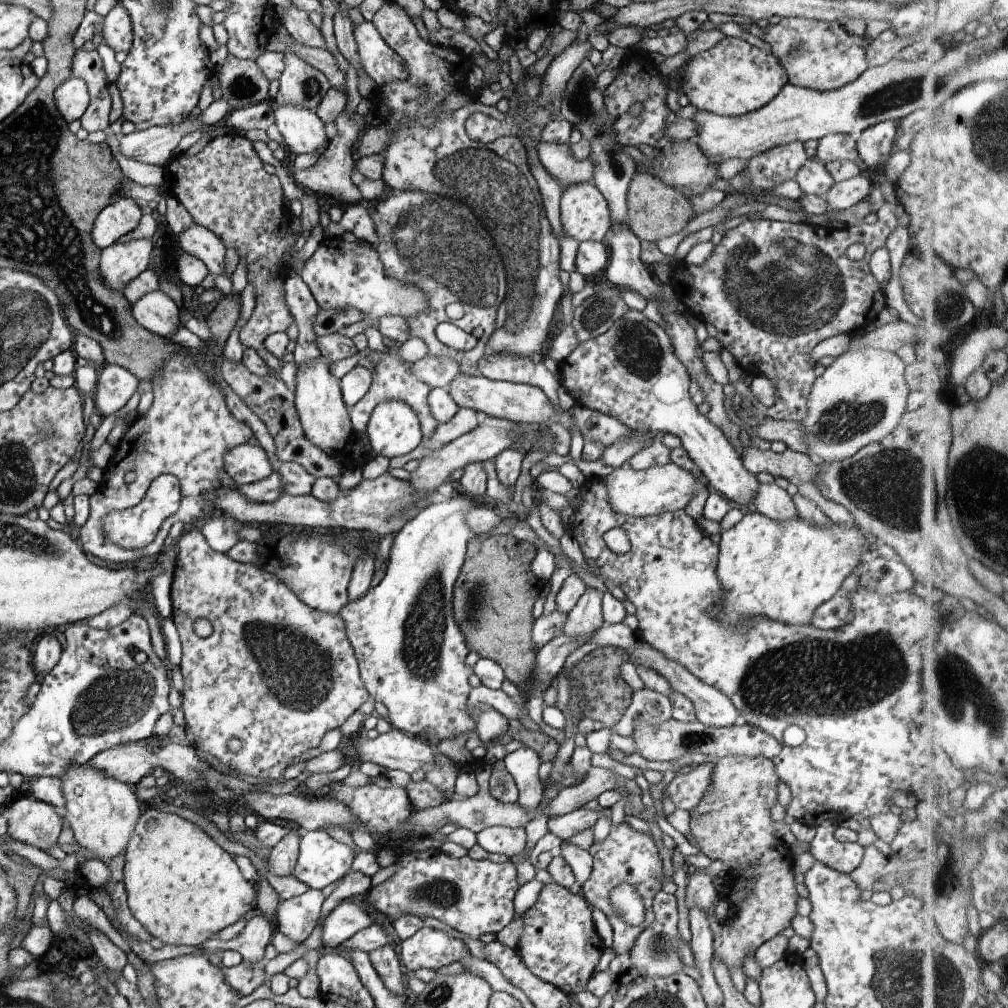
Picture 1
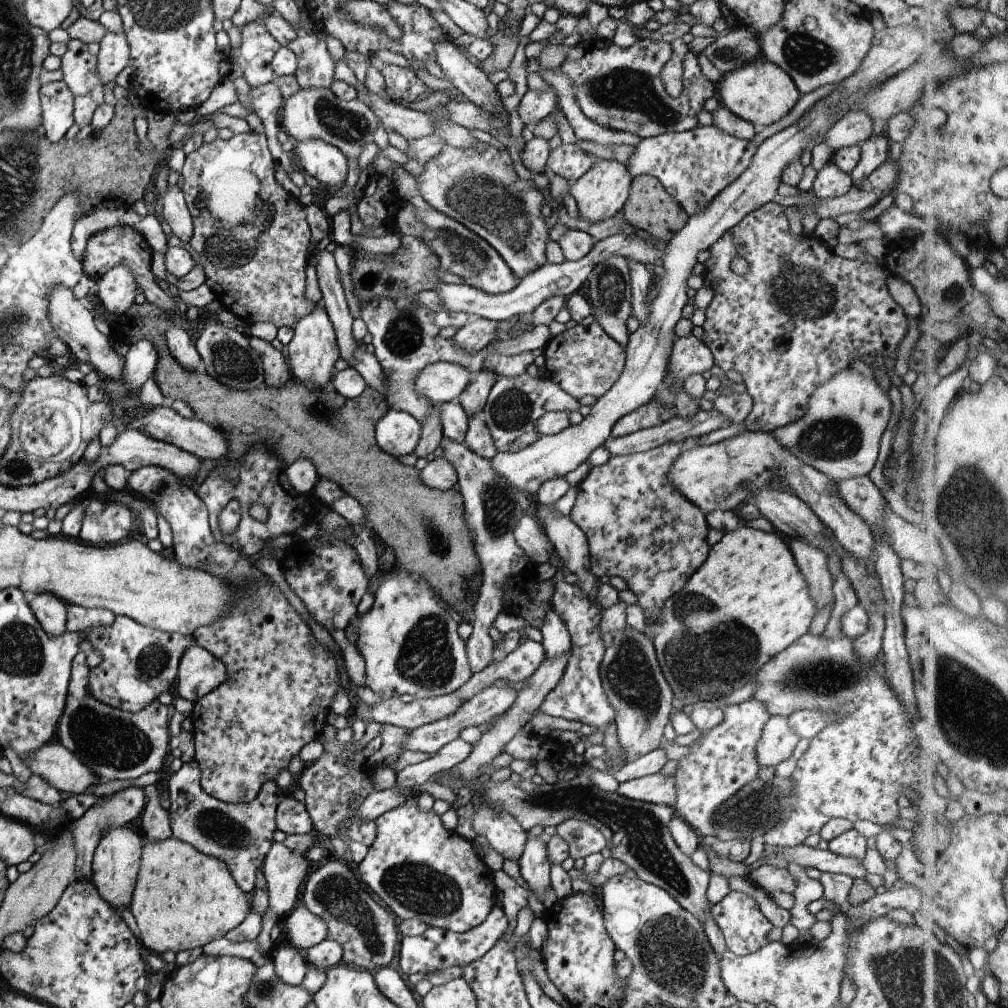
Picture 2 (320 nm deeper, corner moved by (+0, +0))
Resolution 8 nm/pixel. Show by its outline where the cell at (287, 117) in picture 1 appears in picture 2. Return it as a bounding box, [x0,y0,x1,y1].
[296,139,349,193]

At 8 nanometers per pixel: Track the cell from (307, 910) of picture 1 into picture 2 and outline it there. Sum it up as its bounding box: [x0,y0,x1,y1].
[271,941,308,986]

